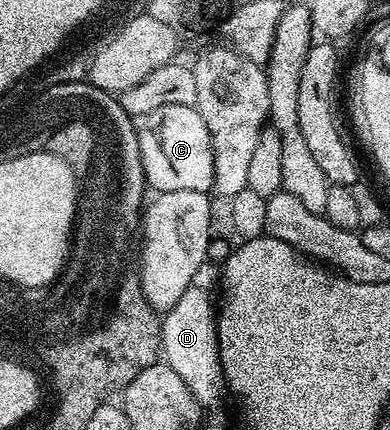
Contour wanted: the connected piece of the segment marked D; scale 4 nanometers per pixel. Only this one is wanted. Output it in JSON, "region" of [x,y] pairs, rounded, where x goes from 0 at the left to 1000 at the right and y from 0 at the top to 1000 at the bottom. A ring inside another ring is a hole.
{"region":[[[490,663],[479,670],[474,684],[464,688],[464,693],[456,695],[456,702],[451,712],[444,712],[436,723],[431,723],[413,749],[413,791],[418,781],[418,809],[413,800],[413,814],[418,821],[418,814],[423,819],[421,835],[426,837],[426,844],[433,847],[436,856],[444,858],[449,867],[456,870],[456,874],[474,888],[479,898],[485,898],[485,907],[495,919],[505,912],[515,916],[515,912],[526,912],[531,907],[531,921],[541,921],[541,926],[551,926],[551,921],[562,921],[562,898],[579,898],[579,881],[572,872],[572,847],[564,837],[564,809],[562,809],[562,774],[559,774],[559,747],[554,728],[546,730],[546,712],[541,707],[538,698],[538,681],[528,674],[521,674],[513,667],[500,667]]]}

